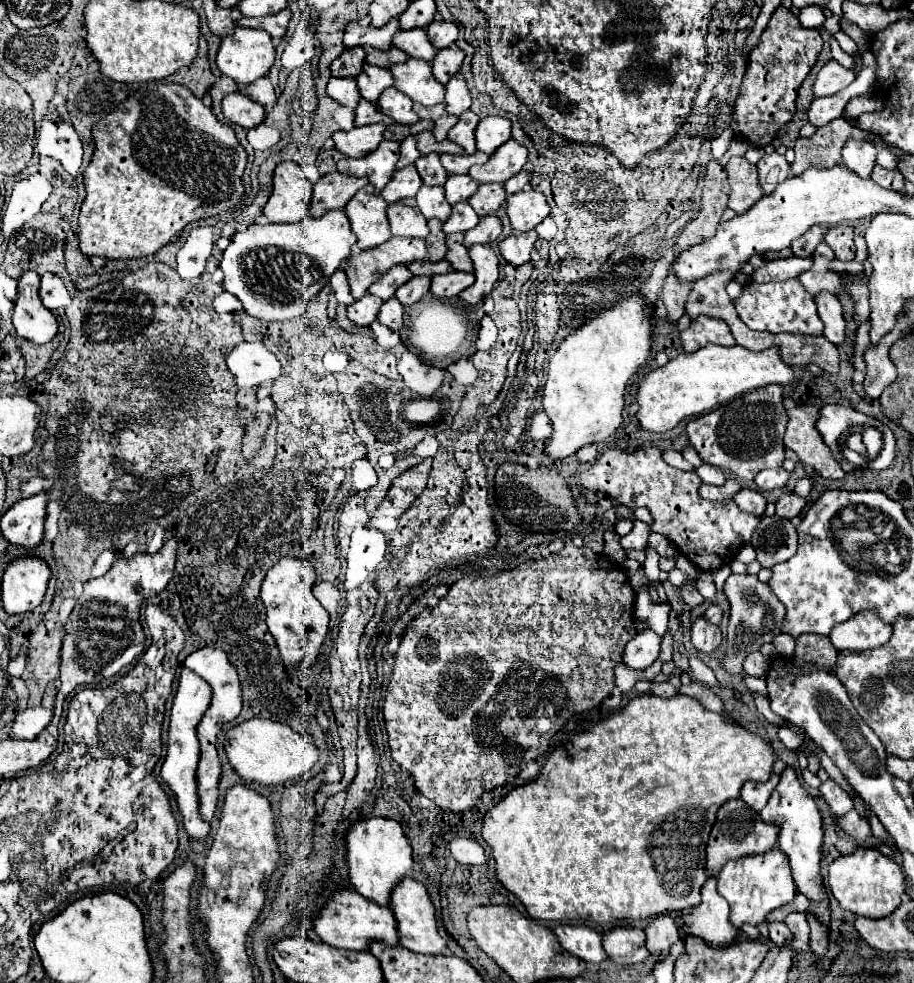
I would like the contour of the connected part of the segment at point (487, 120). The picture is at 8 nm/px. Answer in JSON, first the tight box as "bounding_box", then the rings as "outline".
{"bounding_box":[475,117,511,155],"outline":[[[483,117],[475,131],[477,137],[477,149],[491,155],[497,151],[499,145],[503,145],[507,139],[511,139],[511,121],[507,117]]]}

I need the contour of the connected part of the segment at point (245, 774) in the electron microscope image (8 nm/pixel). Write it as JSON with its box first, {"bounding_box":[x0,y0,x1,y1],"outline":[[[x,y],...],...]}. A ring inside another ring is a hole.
{"bounding_box":[225,717,319,785],"outline":[[[253,717],[225,733],[225,751],[229,763],[243,781],[255,781],[263,785],[279,785],[289,779],[305,775],[319,759],[319,749],[311,735],[297,733],[289,725]]]}

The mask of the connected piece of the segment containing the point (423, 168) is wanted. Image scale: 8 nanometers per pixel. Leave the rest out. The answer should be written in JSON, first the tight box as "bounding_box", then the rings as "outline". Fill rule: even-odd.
{"bounding_box":[415,155,447,185],"outline":[[[423,155],[415,161],[415,167],[423,179],[423,185],[443,185],[447,181],[447,171],[443,169],[439,155]]]}

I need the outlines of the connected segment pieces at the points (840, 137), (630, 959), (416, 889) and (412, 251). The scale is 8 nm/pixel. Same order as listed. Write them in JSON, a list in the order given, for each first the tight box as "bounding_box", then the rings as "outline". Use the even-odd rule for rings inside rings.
[{"bounding_box":[791,117,875,175],"outline":[[[837,117],[835,121],[817,129],[817,133],[809,139],[799,137],[795,143],[795,161],[791,165],[791,175],[801,175],[807,169],[829,169],[841,163],[843,143],[849,139],[875,141],[875,133],[853,127],[845,117]]]},{"bounding_box":[603,925,651,965],"outline":[[[631,925],[609,929],[603,935],[603,947],[609,959],[619,965],[641,963],[651,955],[647,953],[645,931],[639,927],[631,927]]]},{"bounding_box":[391,877,449,955],"outline":[[[405,877],[399,881],[391,893],[391,909],[399,925],[399,939],[401,945],[413,953],[423,953],[423,955],[447,955],[449,947],[447,941],[439,935],[437,923],[435,923],[435,905],[431,901],[431,895],[427,887],[411,877]]]},{"bounding_box":[345,237,427,299],"outline":[[[391,237],[387,243],[375,249],[361,251],[355,257],[345,261],[345,273],[351,285],[351,295],[355,299],[363,297],[371,283],[375,283],[383,273],[387,273],[393,265],[411,261],[419,261],[427,257],[425,239],[403,239]]]}]

